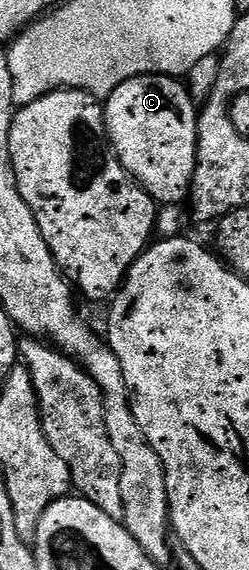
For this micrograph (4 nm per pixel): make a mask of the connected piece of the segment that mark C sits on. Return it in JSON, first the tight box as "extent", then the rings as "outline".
{"extent":[103,74,198,206],"outline":[[[141,74],[139,78],[127,78],[118,84],[103,103],[108,140],[116,150],[118,160],[160,206],[178,206],[189,197],[196,167],[198,106],[192,103],[187,88],[180,82],[183,81],[166,74]]]}

